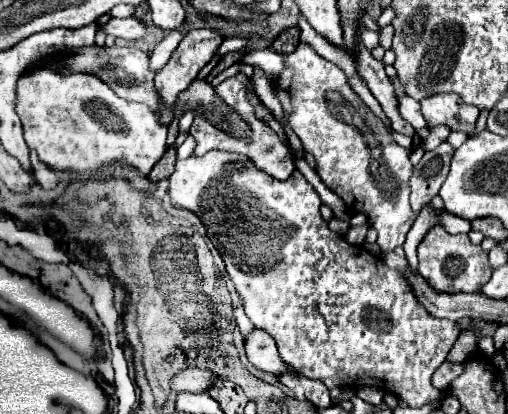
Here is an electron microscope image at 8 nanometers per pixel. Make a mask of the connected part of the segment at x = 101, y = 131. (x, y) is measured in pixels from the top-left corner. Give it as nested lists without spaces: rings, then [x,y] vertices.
[[[50,66],[32,68],[20,76],[16,98],[24,140],[50,168],[82,174],[98,170],[100,164],[128,162],[148,174],[166,152],[166,128],[156,120],[156,114],[144,104],[122,100],[94,74],[64,74]]]

